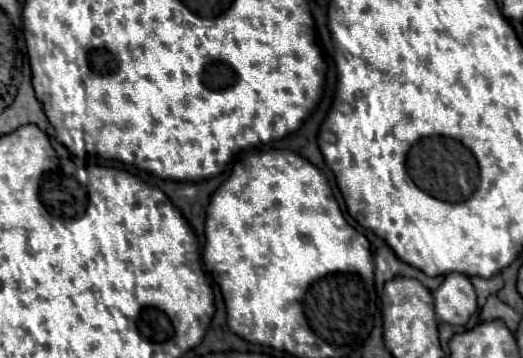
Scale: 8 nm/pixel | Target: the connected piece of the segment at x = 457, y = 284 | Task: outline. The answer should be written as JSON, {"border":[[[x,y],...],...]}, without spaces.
{"border":[[[451,272],[443,284],[433,292],[435,314],[449,324],[465,324],[477,308],[475,288],[465,274]]]}

